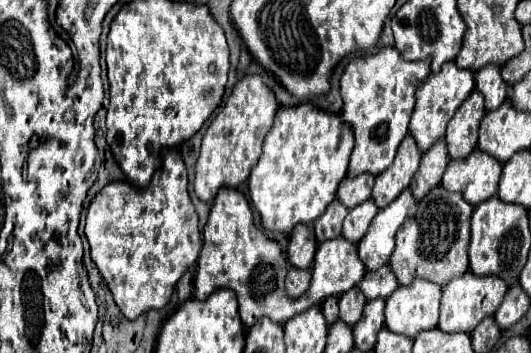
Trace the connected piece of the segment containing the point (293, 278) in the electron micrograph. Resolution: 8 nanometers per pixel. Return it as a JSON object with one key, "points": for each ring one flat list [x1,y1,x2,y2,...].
{"points":[[289,267,287,279,285,279,285,287,287,287,289,297,293,297,293,299,301,297,301,295,307,291,307,285,309,285,309,283,311,283,311,271,309,271,309,269]]}

